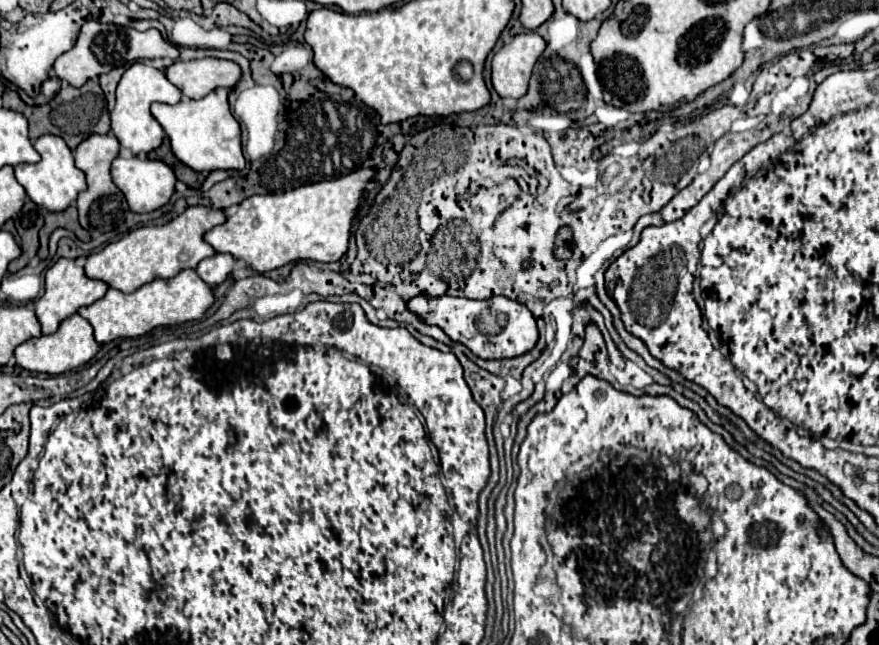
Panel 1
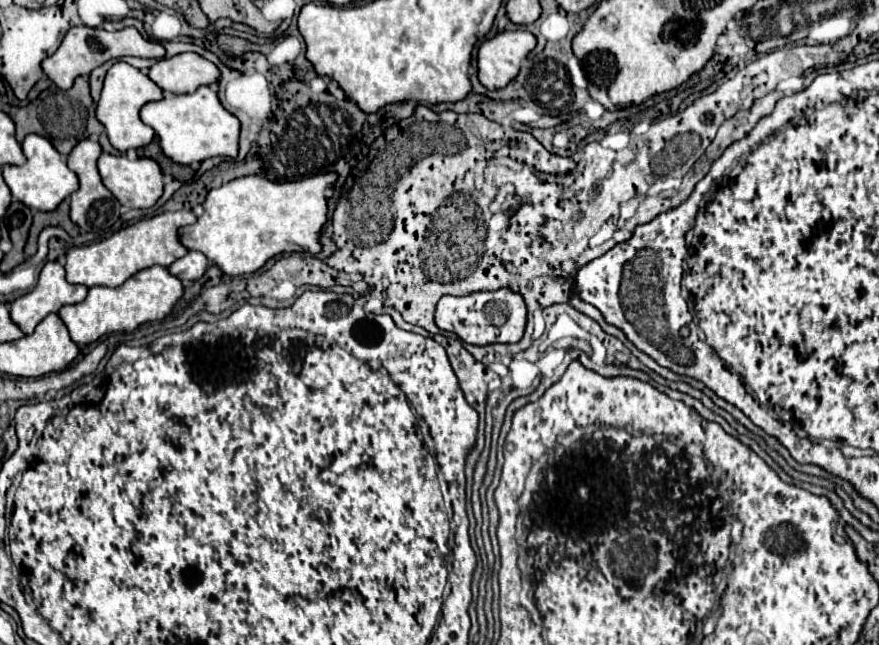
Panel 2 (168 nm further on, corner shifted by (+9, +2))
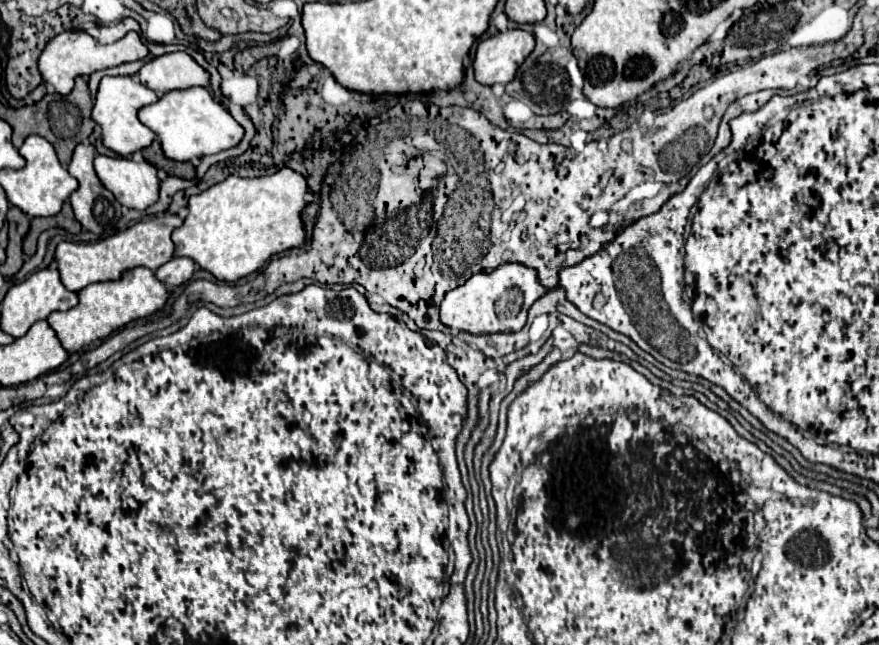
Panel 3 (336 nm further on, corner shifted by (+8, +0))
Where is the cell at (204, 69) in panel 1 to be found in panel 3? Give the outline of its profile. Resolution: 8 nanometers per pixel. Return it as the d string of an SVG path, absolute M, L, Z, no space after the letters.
M184 51L154 57L154 59L146 61L144 67L138 71L138 79L142 85L150 87L158 95L164 95L174 89L210 85L210 73L204 67L200 67Z

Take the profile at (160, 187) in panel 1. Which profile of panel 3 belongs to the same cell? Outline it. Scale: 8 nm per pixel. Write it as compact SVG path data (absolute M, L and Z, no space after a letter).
M98 155L94 167L102 185L112 191L124 207L144 211L160 197L160 179L156 167L148 161L136 163L124 157Z

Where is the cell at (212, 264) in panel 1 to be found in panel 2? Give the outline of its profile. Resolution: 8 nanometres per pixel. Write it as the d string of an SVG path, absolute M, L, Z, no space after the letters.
M187 251L181 259L177 259L173 265L169 265L169 273L187 285L191 281L197 281L205 273L207 267L209 267L209 261L203 253Z

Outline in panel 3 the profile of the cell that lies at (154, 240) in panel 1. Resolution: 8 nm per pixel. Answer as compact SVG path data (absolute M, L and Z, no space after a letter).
M162 213L150 221L138 221L132 227L96 243L62 241L56 247L56 261L64 287L70 291L82 291L84 287L98 281L118 281L124 271L130 271L134 267L148 267L156 271L158 267L174 259L174 243L170 235L182 223L184 221L178 215Z

